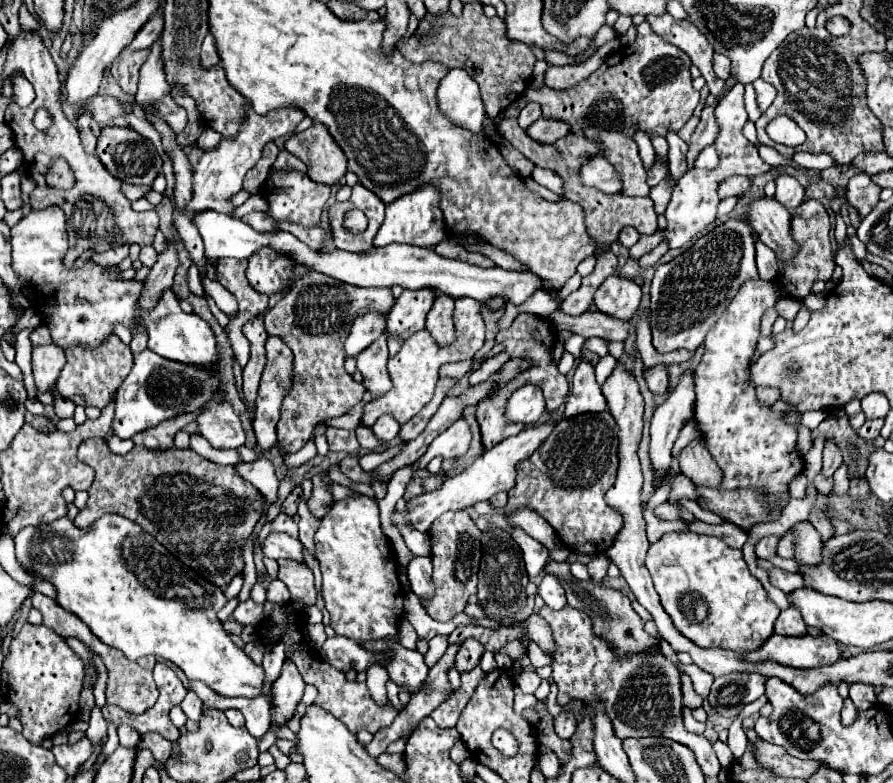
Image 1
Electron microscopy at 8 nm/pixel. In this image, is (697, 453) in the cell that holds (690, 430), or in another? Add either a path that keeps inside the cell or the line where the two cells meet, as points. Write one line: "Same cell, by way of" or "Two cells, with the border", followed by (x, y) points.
Two cells, with the border (677, 459), (677, 456), (681, 453), (681, 450), (685, 448), (685, 446), (687, 446), (687, 444), (690, 444), (697, 438), (702, 438)

